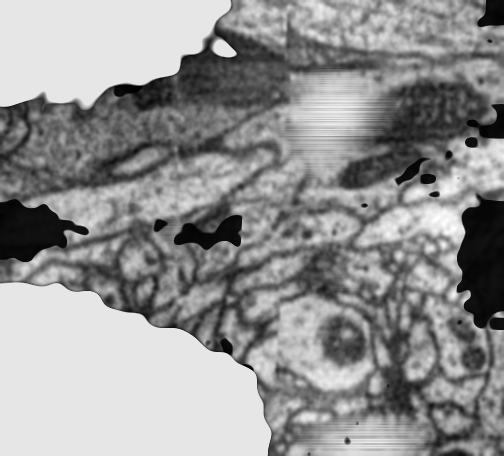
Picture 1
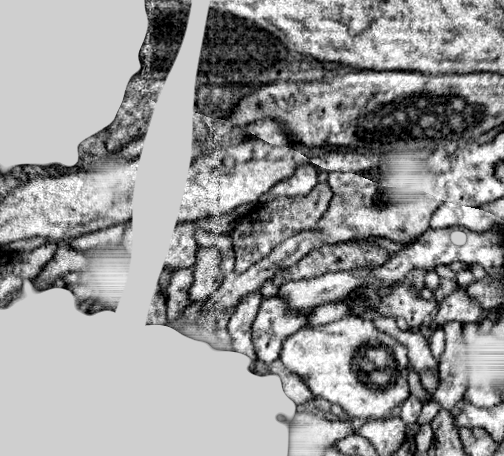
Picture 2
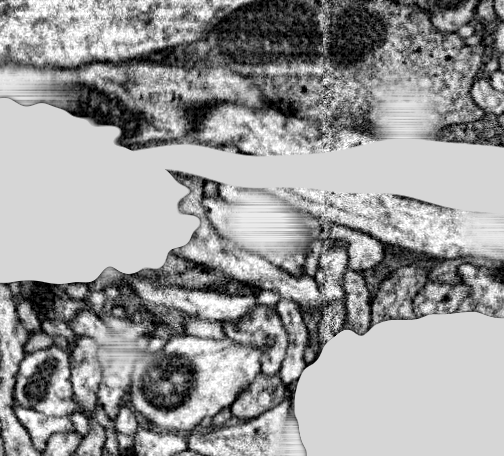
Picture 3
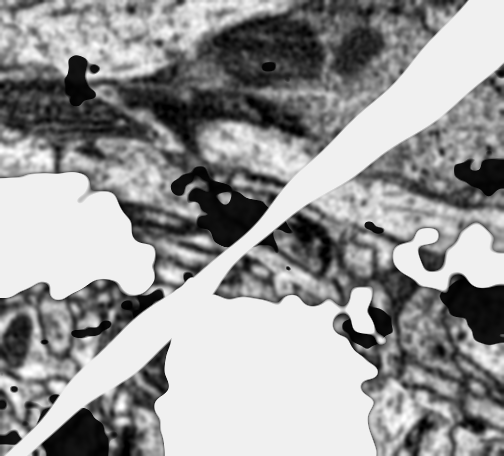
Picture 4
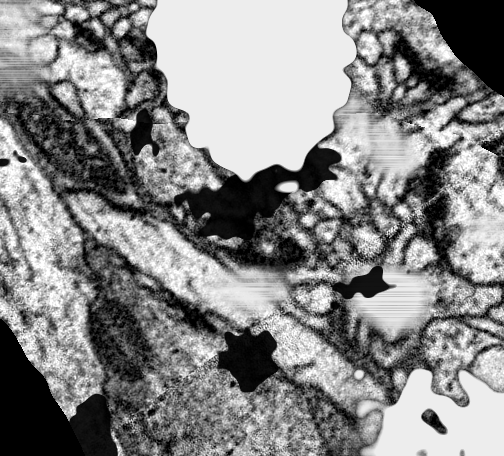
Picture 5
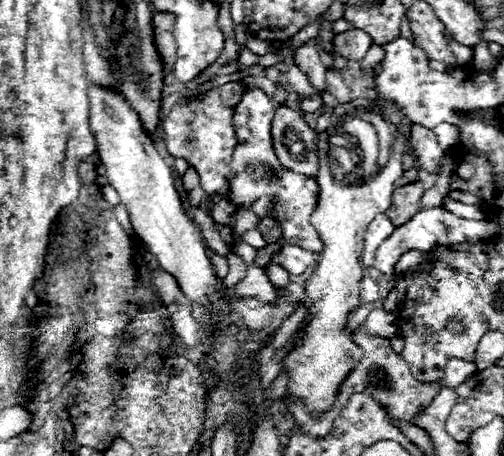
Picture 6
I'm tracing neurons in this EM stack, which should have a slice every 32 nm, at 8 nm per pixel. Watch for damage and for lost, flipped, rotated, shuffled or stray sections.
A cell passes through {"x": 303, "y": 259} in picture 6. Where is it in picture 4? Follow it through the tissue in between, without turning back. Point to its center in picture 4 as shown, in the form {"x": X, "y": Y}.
{"x": 284, "y": 289}

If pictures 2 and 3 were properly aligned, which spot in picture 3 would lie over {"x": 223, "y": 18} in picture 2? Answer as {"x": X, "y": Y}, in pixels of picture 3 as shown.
{"x": 268, "y": 5}

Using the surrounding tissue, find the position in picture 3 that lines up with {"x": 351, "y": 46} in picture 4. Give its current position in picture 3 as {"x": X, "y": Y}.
{"x": 350, "y": 32}

